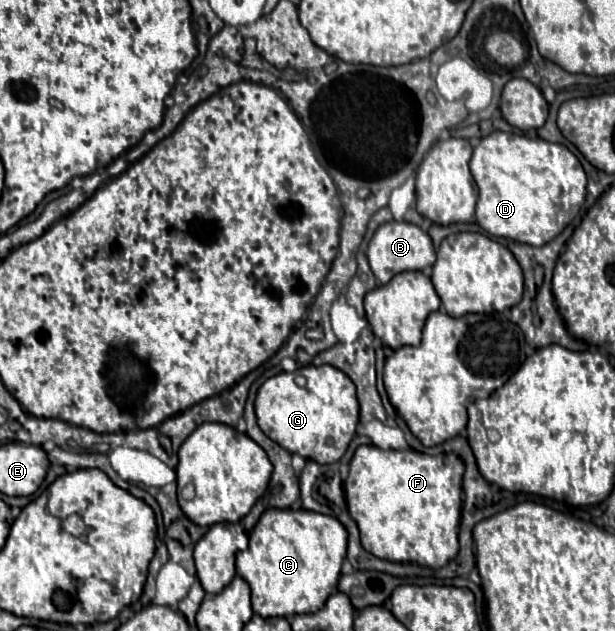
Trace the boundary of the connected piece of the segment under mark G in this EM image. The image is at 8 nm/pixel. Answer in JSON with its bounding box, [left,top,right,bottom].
[255,366,359,464]

